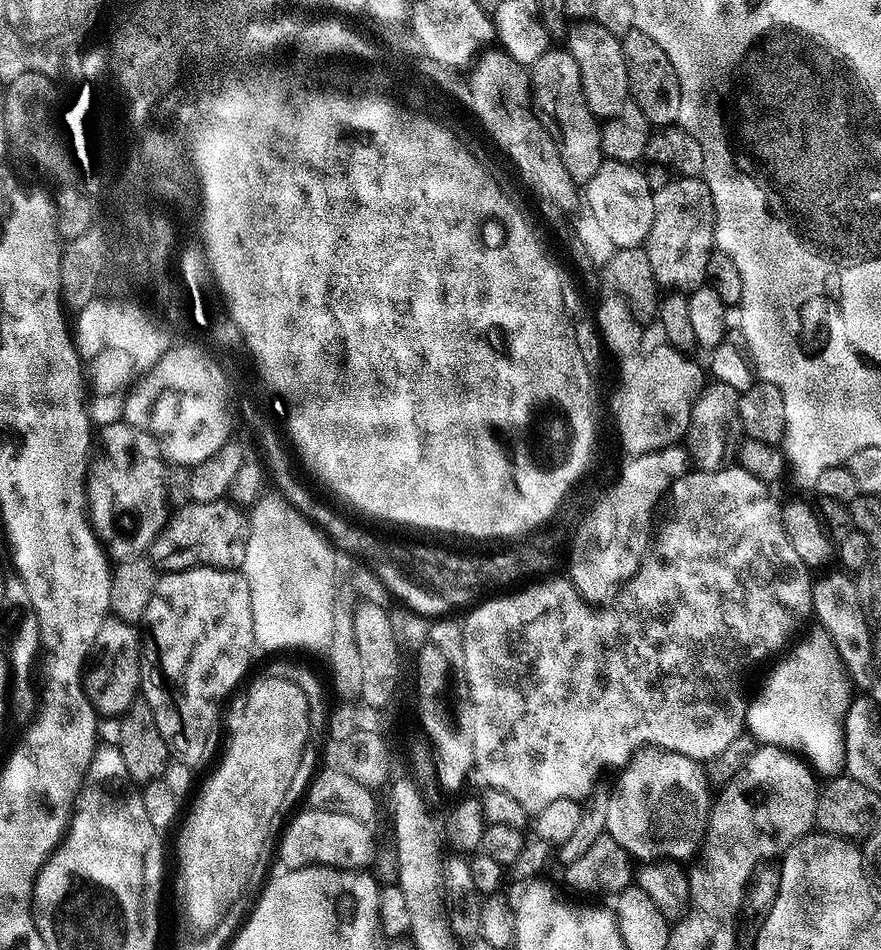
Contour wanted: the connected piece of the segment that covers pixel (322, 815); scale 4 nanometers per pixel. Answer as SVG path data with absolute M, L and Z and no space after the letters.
M300 810L287 821L280 840L280 860L285 869L342 868L364 870L376 856L376 836L372 824L358 822L347 814L334 814L328 810Z

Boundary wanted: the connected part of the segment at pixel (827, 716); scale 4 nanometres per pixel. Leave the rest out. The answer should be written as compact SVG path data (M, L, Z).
M816 630L810 633L801 644L795 644L793 643L790 650L785 651L771 665L772 673L765 678L760 693L749 699L744 719L746 732L761 745L783 748L793 754L799 753L812 765L813 772L821 777L839 776L845 771L843 723L848 705L854 699L854 685L848 671L844 669L844 663L835 648L832 637L827 632Z

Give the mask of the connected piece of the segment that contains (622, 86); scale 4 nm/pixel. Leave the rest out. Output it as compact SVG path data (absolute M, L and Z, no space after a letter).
M576 22L567 29L566 47L574 54L574 62L578 62L586 102L594 115L604 122L625 115L630 104L630 93L621 37L610 34L610 30L606 30L606 26L601 24Z

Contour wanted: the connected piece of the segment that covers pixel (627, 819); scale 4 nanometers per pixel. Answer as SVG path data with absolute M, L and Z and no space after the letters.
M647 747L632 757L632 762L619 776L616 789L610 792L605 824L607 835L612 836L614 842L618 842L618 846L622 846L622 850L626 850L636 862L691 861L701 851L704 833L708 830L710 785L705 765L686 754Z

